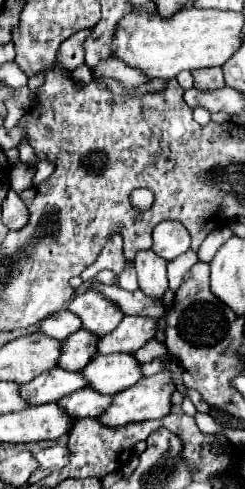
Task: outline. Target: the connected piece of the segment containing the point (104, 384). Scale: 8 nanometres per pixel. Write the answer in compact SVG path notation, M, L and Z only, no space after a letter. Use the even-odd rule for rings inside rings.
M99 354L83 368L87 386L95 392L115 396L123 388L129 388L141 378L139 362L131 354Z

